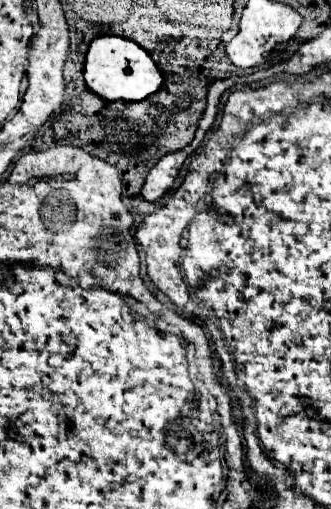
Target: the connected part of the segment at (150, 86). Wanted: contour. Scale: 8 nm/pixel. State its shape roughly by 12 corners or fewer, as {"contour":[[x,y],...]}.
{"contour":[[98,36],[84,78],[104,100],[140,102],[164,74],[136,42]]}

